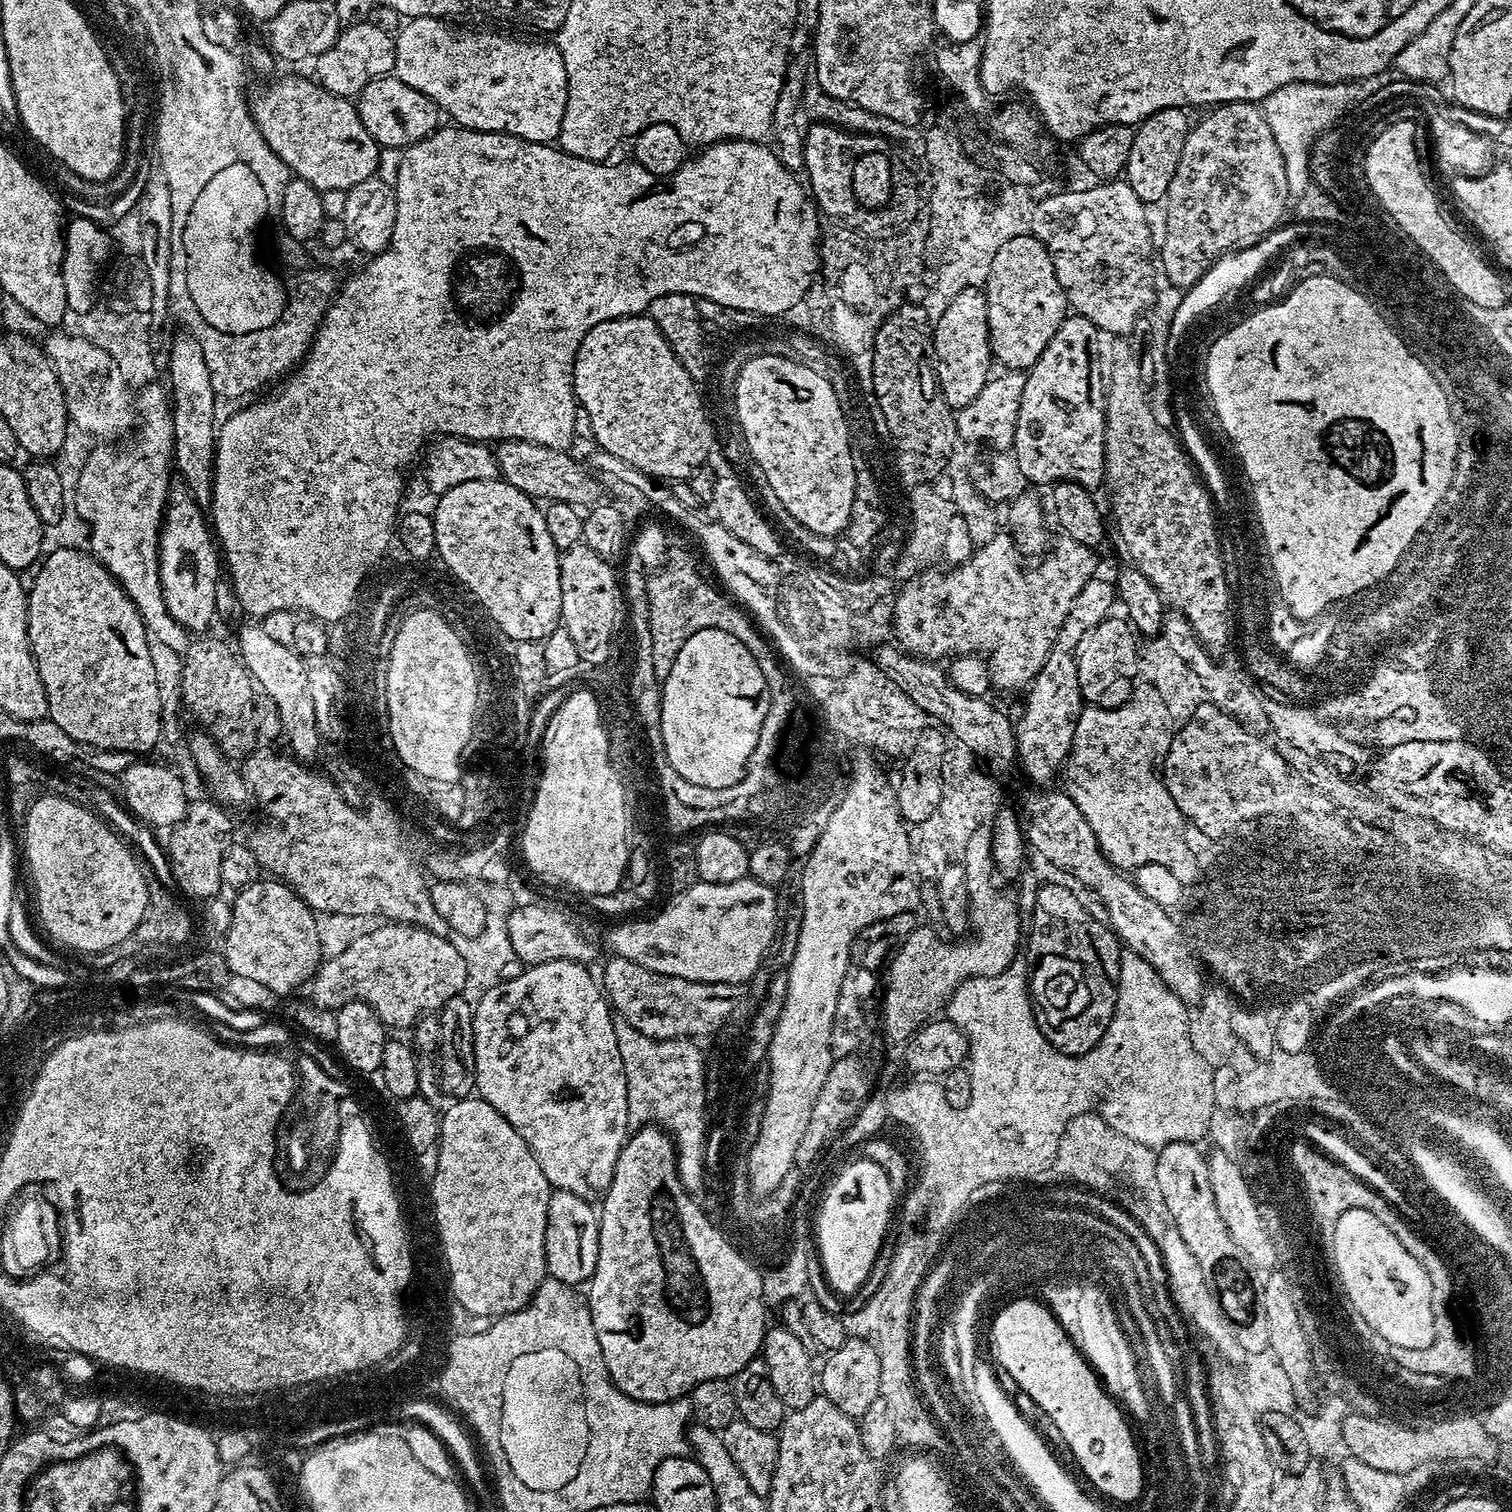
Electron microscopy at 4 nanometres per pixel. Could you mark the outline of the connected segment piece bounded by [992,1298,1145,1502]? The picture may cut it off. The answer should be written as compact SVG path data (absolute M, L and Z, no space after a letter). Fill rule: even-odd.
M1036 1298L1009 1299L993 1318L995 1363L1010 1372L1019 1391L1028 1394L1050 1414L1066 1440L1070 1456L1102 1495L1112 1500L1139 1501L1144 1491L1145 1465L1141 1449L1136 1449L1136 1440L1124 1421L1121 1405L1106 1391L1067 1332L1058 1329L1038 1307L1039 1302Z

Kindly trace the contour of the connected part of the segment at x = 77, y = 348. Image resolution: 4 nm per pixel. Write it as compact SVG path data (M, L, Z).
M52 330L42 340L44 352L50 358L58 374L58 382L64 391L64 401L68 407L71 423L86 430L100 442L112 442L124 438L133 431L138 420L134 407L133 389L128 389L129 377L116 364L106 349L92 345L79 334Z

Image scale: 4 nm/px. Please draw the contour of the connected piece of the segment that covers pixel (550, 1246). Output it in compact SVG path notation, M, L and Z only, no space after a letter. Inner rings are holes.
M555 1189L550 1198L550 1206L546 1210L546 1242L544 1245L546 1246L547 1275L563 1284L587 1285L594 1274L594 1266L598 1266L599 1237L600 1217L593 1201L578 1198L578 1194L570 1194L570 1190Z

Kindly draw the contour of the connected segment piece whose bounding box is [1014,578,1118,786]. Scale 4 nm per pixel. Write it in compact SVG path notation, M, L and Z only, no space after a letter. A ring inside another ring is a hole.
M1093 578L1088 580L1086 586L1082 586L1078 598L1074 598L1074 602L1070 606L1070 614L1066 614L1066 622L1060 627L1058 638L1054 642L1054 646L1050 650L1050 654L1046 658L1042 670L1038 670L1038 674L1032 679L1031 685L1027 689L1026 695L1028 695L1028 697L1024 700L1024 709L1020 712L1020 721L1017 719L1014 724L1018 768L1021 768L1021 770L1036 783L1033 784L1036 786L1051 785L1048 783L1050 783L1055 776L1057 779L1058 773L1065 767L1068 753L1072 751L1074 730L1076 729L1076 723L1082 711L1079 674L1076 669L1076 647L1083 633L1098 626L1099 623L1110 616L1110 613L1113 611L1111 610L1112 603L1115 605L1118 600L1113 581L1111 579L1100 579L1101 578Z

